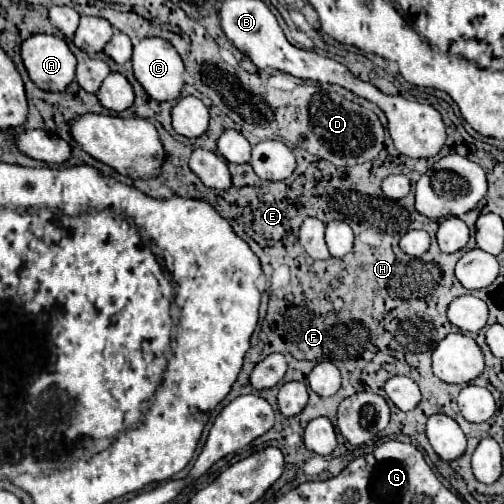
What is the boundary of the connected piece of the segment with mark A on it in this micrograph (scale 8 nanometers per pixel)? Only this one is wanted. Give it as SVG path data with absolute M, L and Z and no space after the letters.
M32 35L20 47L32 83L44 91L64 91L74 79L76 57L66 41L54 35Z

